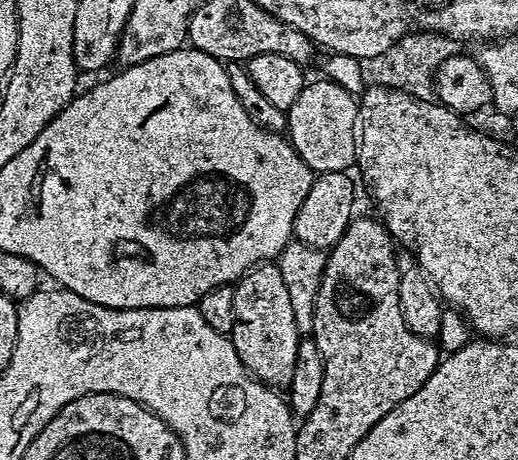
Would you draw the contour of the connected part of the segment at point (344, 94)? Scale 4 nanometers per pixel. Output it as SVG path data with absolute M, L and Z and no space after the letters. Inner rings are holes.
M322 80L310 81L299 92L299 100L291 104L287 112L289 124L287 137L293 143L295 152L317 174L339 172L357 160L357 111L359 102L354 95L349 94L347 88L339 84Z

